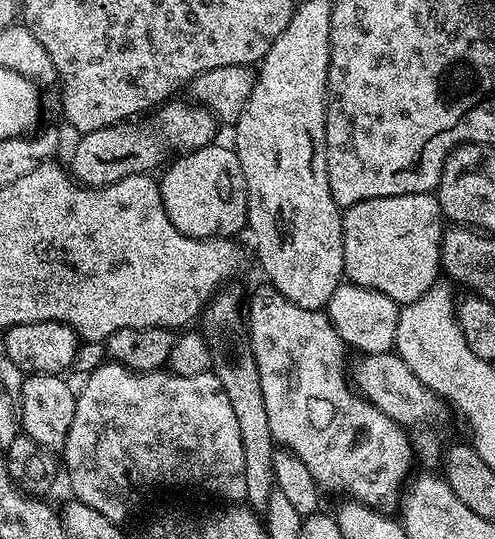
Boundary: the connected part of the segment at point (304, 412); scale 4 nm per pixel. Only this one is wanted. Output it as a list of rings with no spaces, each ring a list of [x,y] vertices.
[[[264,286],[254,293],[249,307],[247,303],[247,330],[255,365],[259,369],[259,385],[263,387],[263,405],[267,408],[274,444],[299,457],[322,492],[334,491],[337,495],[345,495],[341,497],[346,500],[392,512],[410,478],[409,470],[415,467],[406,428],[355,393],[347,378],[345,342],[337,336],[328,314],[324,310],[303,309],[283,297],[283,293],[273,286]]]

